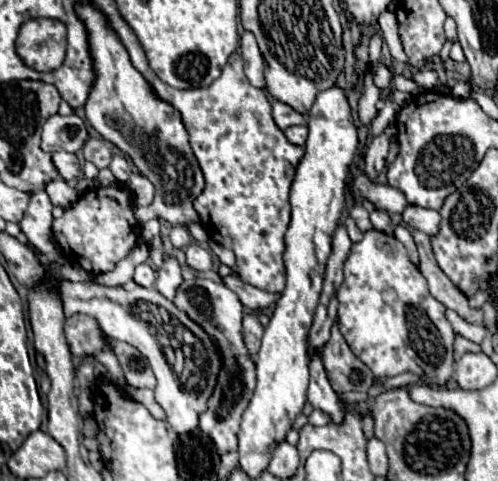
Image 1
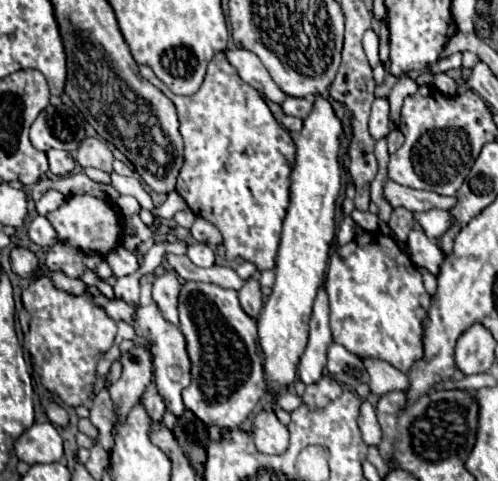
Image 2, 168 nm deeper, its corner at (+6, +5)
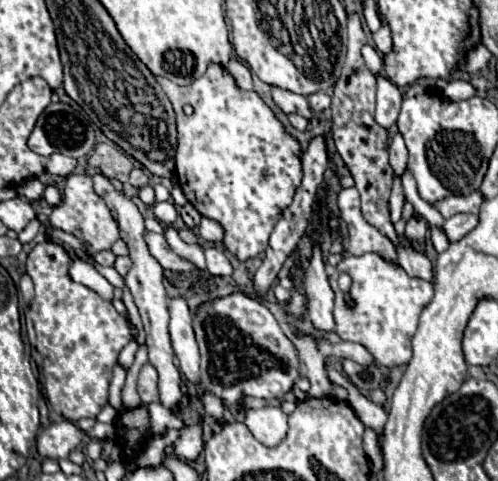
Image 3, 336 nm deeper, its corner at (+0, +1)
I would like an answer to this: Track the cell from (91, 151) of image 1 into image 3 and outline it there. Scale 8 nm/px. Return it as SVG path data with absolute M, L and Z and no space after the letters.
M96 144L86 164L104 174L106 178L116 178L120 182L128 182L128 174L132 170L132 162L128 160L128 156L108 144Z

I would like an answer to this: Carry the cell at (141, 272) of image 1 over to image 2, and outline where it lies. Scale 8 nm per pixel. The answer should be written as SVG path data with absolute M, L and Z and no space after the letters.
M116 246L116 250L112 250L112 254L106 256L106 262L110 264L110 268L112 268L112 272L114 272L116 278L134 274L140 268L136 256L132 252L128 252L126 248L122 248L122 246Z

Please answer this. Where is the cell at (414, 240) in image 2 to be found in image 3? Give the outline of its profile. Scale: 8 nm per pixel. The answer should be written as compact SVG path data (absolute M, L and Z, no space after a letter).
M413 212L406 224L405 235L412 241L414 249L422 254L426 252L427 231L427 221L417 212Z

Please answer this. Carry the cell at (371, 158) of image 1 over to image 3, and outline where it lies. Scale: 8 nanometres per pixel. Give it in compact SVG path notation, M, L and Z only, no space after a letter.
M378 76L378 96L376 96L376 112L374 118L382 128L390 128L396 124L400 114L402 92L388 78Z

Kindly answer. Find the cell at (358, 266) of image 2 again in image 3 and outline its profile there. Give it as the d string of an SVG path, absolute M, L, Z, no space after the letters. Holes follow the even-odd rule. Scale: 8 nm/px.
M344 254L342 262L330 276L330 286L336 294L336 306L334 306L336 334L342 340L366 346L374 354L374 358L378 358L378 364L386 370L404 366L412 360L410 338L418 328L418 318L422 310L432 300L434 290L430 282L408 276L404 268L384 260L378 254L362 254L362 256ZM340 272L348 272L352 276L352 286L348 292L352 304L346 300L346 296L336 284Z

